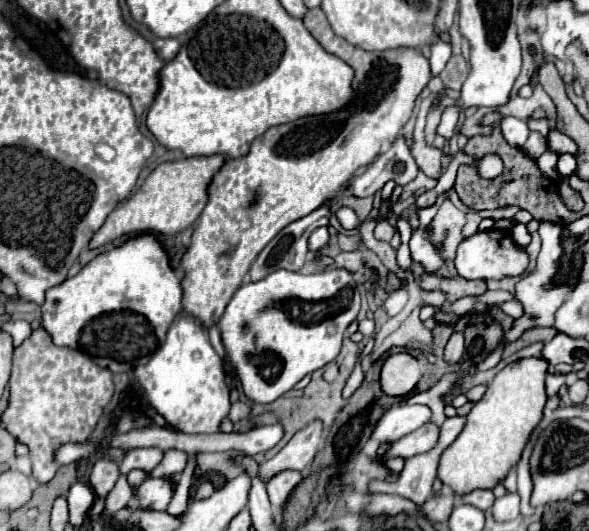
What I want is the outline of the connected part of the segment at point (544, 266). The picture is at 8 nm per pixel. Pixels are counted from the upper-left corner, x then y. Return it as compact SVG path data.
M541 222L539 226L539 236L543 242L541 254L537 258L535 268L521 276L515 284L515 300L523 304L525 308L525 316L521 316L519 320L515 320L513 328L507 330L509 334L509 342L517 340L525 330L535 328L535 326L553 326L553 314L557 312L557 306L561 306L565 294L569 292L569 286L563 282L555 282L557 274L559 274L559 266L561 266L561 258L563 258L563 248L559 244L559 236L561 236L561 226L553 224L553 222Z

